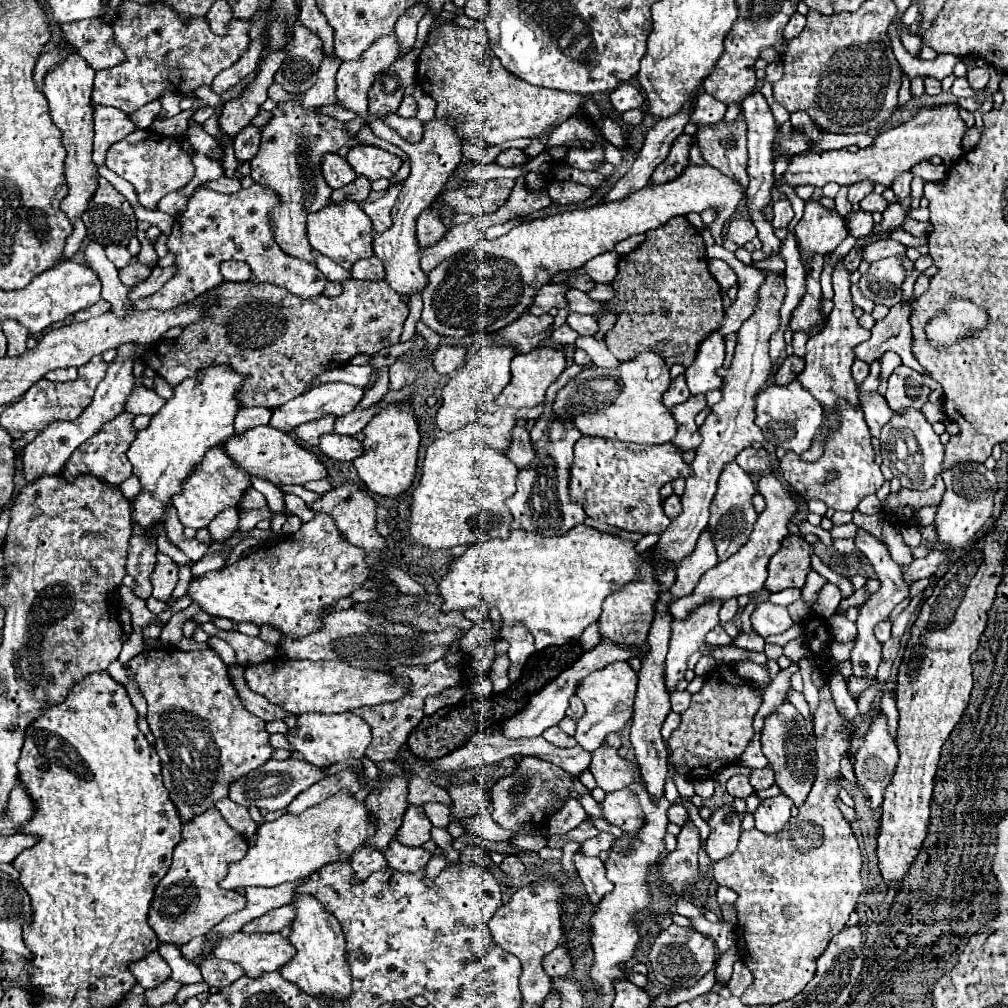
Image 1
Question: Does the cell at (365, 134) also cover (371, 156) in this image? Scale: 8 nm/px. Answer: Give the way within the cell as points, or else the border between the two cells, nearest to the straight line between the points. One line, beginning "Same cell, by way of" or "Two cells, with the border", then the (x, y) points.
Two cells, with the border (360, 144), (380, 147), (400, 157), (403, 162)

